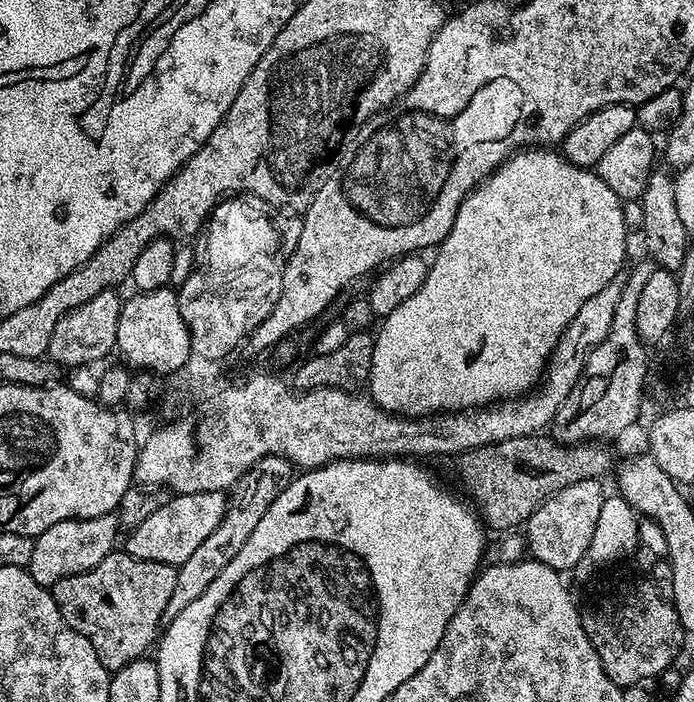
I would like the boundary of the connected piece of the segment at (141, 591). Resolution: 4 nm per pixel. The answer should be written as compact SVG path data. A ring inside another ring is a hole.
M113 550L98 562L98 566L73 576L64 576L50 591L62 618L66 618L68 625L94 646L94 654L98 654L102 666L106 666L109 673L114 673L122 666L141 659L147 653L144 651L153 647L161 631L166 602L170 602L175 581L176 568L173 565L146 562L123 550Z

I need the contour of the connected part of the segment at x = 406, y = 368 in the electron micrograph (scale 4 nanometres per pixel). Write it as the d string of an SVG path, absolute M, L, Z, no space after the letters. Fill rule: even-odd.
M537 146L519 152L513 152L491 176L482 184L477 184L473 192L468 193L463 204L460 205L458 214L454 218L454 226L450 230L450 234L435 249L434 255L431 257L428 273L426 274L426 282L422 282L422 286L414 294L410 294L410 298L406 298L406 302L402 302L402 306L398 306L389 314L383 317L380 333L377 331L374 336L374 358L372 365L368 371L367 391L370 393L372 401L379 407L384 408L387 412L394 412L397 416L406 416L415 418L417 416L431 416L433 414L451 414L454 412L462 412L465 408L482 408L489 404L497 402L508 402L513 398L523 397L525 394L531 393L533 389L539 385L545 368L548 367L548 359L552 356L552 351L558 346L558 342L562 338L562 334L566 330L566 326L570 326L570 322L574 318L574 314L578 314L578 310L582 310L582 306L589 298L594 298L594 294L598 294L598 290L602 290L602 286L606 286L611 280L617 279L621 275L620 267L624 264L624 255L628 252L628 236L630 230L624 221L624 205L625 201L618 198L618 194L614 194L614 190L610 190L610 186L606 186L606 182L602 182L602 178L597 176L591 168L579 168L574 166L559 151L549 150L544 146Z

